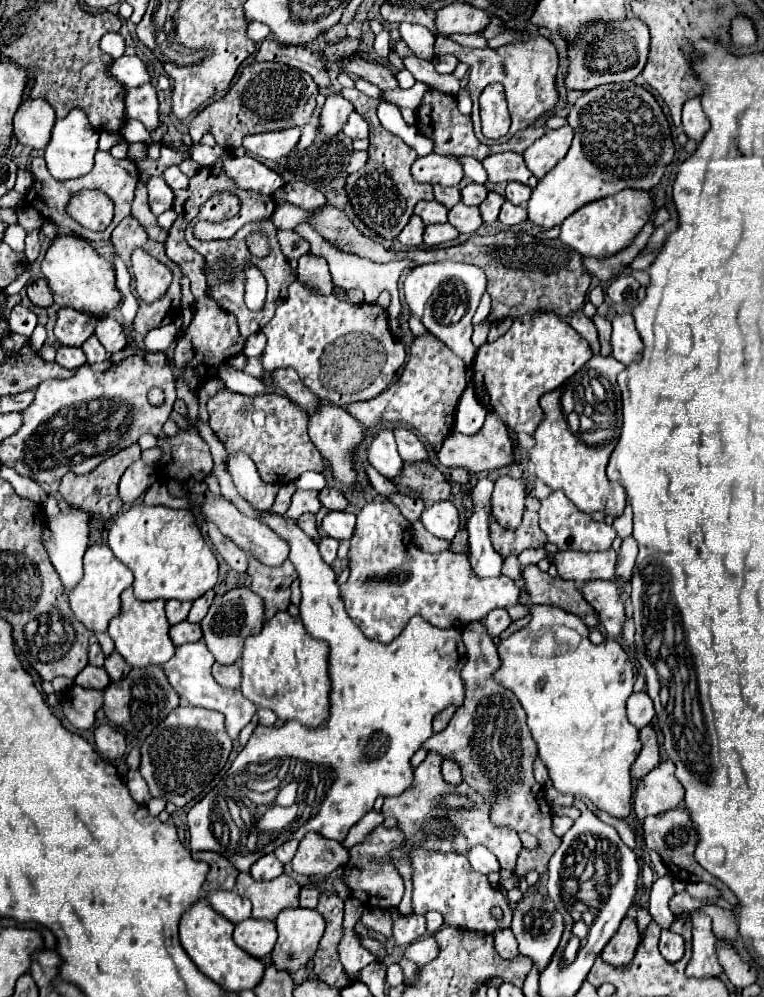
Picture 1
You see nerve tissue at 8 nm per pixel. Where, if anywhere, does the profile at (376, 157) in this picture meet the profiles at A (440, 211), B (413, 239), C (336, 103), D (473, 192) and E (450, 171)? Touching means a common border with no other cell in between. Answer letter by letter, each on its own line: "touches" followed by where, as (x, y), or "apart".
A: touches (419, 201)
B: touches (404, 226)
C: touches (347, 100)
D: apart
E: touches (416, 180)

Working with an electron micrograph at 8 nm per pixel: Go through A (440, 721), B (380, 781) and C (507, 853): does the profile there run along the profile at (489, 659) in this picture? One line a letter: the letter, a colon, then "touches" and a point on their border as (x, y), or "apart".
A: touches (448, 722)
B: touches (462, 669)
C: touches (494, 823)

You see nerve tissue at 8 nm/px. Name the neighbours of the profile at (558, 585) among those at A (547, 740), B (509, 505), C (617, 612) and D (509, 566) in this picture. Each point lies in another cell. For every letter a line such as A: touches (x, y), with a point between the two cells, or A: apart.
A: touches (565, 610)
B: apart
C: touches (589, 603)
D: touches (520, 574)

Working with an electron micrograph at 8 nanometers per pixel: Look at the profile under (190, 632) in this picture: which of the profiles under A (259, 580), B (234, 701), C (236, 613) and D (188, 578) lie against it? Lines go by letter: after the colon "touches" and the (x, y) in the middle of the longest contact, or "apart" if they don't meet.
A: apart
B: touches (189, 642)
C: touches (201, 630)
D: apart

